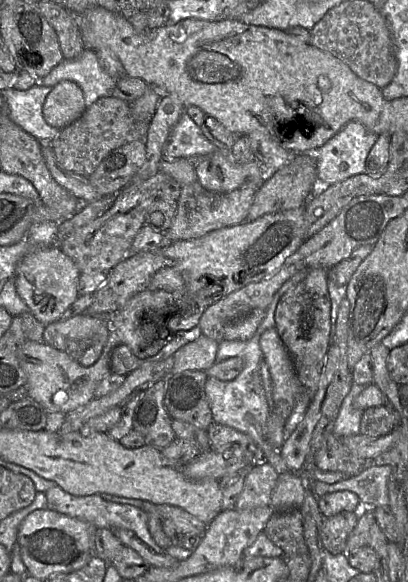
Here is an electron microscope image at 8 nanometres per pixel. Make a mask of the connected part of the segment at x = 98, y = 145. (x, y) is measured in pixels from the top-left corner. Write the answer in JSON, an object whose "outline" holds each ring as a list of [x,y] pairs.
{"outline":[[[114,96],[101,97],[77,121],[62,129],[50,146],[63,169],[88,177],[111,151],[132,141],[145,140],[149,124],[133,117],[128,102]]]}

